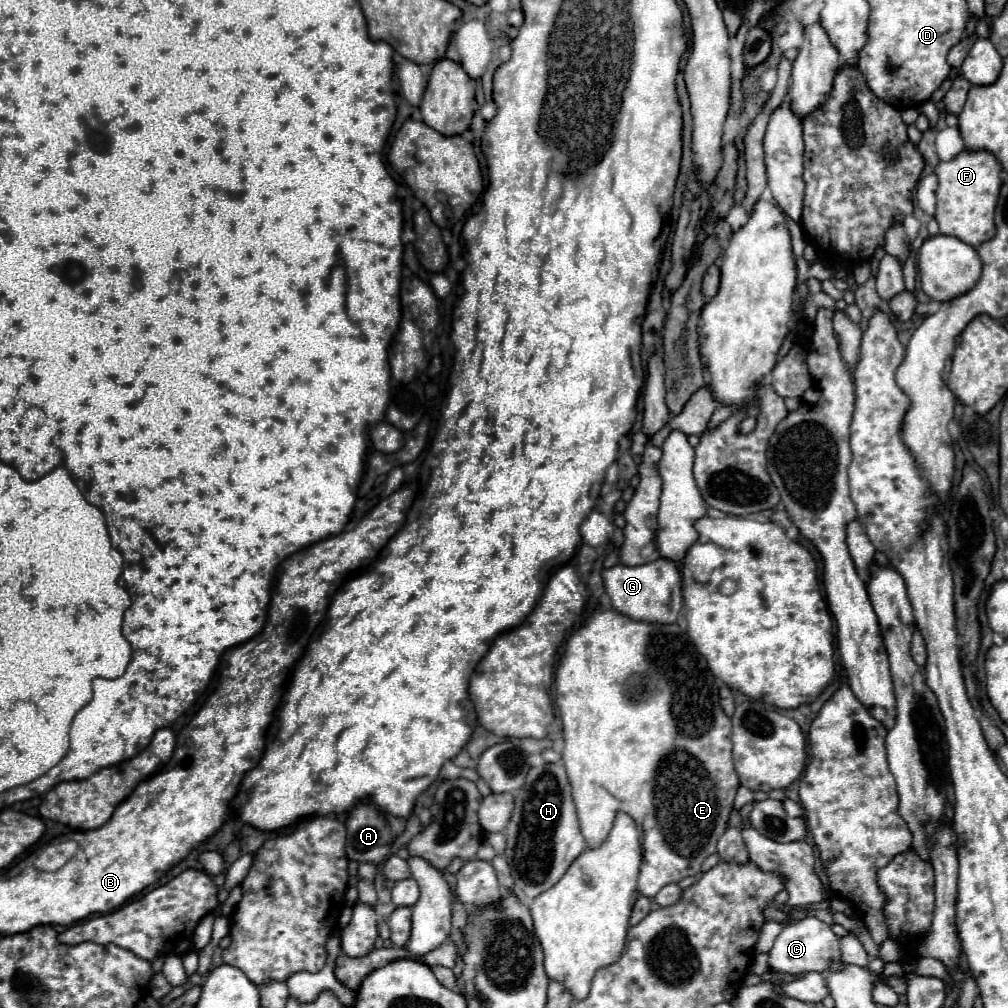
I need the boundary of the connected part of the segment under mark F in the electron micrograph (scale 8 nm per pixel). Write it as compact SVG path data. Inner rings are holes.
M962 150L952 160L936 166L938 206L934 218L940 224L940 234L956 236L970 246L978 246L996 234L994 208L1000 192L1000 172L1002 166L988 150Z

